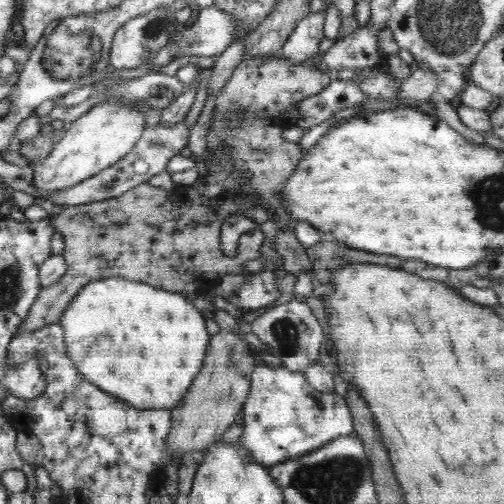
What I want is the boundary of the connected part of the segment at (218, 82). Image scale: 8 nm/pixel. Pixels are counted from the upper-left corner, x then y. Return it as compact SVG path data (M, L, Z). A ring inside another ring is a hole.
M244 40L235 41L217 57L218 60L212 67L213 73L207 88L208 97L209 87L212 88L213 96L216 96L217 92L231 79L230 75L234 72L234 69L246 59Z

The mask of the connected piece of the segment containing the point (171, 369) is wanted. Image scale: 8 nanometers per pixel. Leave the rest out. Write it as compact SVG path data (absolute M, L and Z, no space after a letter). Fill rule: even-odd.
M122 278L96 279L88 283L71 300L59 323L64 328L67 355L80 375L140 411L172 412L181 406L202 370L211 340L206 319L191 303L191 296Z

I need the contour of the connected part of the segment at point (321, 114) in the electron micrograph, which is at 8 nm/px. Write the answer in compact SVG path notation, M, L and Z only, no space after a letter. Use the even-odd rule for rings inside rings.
M356 78L344 81L332 79L319 93L307 96L298 102L300 117L296 125L304 130L330 120L336 112L361 104L365 101L364 91Z

